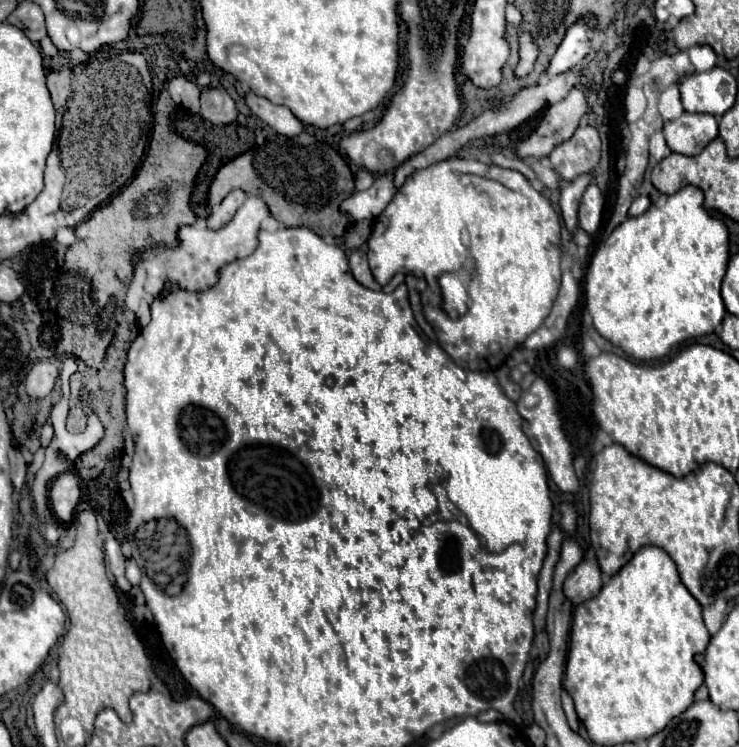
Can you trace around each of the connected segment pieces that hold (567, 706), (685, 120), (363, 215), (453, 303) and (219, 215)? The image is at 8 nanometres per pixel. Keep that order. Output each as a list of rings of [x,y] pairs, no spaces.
[[[563,689],[563,693],[561,693],[561,699],[563,699],[563,711],[565,711],[565,715],[567,715],[567,721],[569,721],[569,727],[573,729],[573,731],[579,731],[579,719],[577,719],[577,713],[575,713],[575,709],[573,709],[573,699],[569,697],[569,693]]]
[[[683,113],[679,119],[667,121],[663,133],[671,151],[681,155],[701,153],[717,137],[717,119],[709,113]]]
[[[381,175],[373,181],[373,185],[367,191],[355,191],[349,199],[341,203],[341,211],[347,213],[353,221],[361,219],[375,219],[383,213],[383,209],[391,203],[395,195],[395,185],[389,175]]]
[[[443,273],[437,279],[443,295],[443,311],[447,315],[455,315],[459,319],[461,315],[467,313],[467,289],[463,285],[463,279],[459,273]]]
[[[241,189],[231,191],[231,193],[211,211],[211,215],[207,217],[207,227],[209,227],[209,229],[221,229],[223,225],[227,225],[227,223],[233,219],[235,211],[245,203],[245,199],[247,199],[245,191],[241,191]]]

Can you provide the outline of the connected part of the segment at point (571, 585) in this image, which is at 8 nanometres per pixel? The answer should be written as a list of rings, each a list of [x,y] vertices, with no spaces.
[[[583,559],[565,579],[563,591],[573,601],[573,605],[581,603],[581,599],[589,599],[589,595],[597,595],[603,585],[603,573],[597,565],[597,559]]]

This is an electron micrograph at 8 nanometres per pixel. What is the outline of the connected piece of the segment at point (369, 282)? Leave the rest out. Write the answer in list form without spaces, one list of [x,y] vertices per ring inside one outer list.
[[[355,249],[355,251],[351,251],[351,255],[349,255],[349,267],[351,267],[353,277],[355,277],[361,285],[365,285],[365,287],[369,287],[369,289],[373,289],[373,291],[379,291],[379,289],[381,289],[381,285],[375,281],[373,273],[371,273],[371,269],[369,269],[365,249]]]

